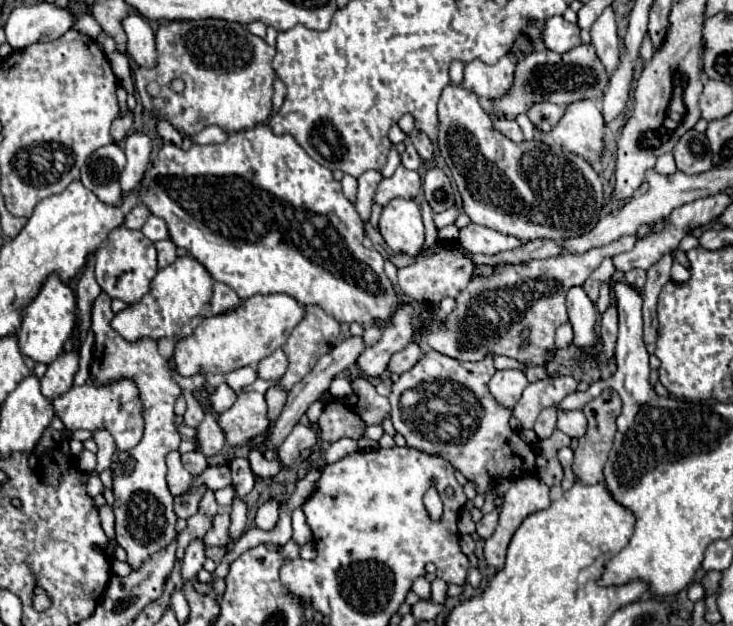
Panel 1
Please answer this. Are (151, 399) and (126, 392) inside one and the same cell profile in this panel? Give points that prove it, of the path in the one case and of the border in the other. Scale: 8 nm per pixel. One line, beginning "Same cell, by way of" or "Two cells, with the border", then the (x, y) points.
Two cells, with the border (90, 382), (100, 385), (115, 382), (122, 378), (131, 378), (136, 382), (137, 389), (140, 391), (145, 422), (142, 438)

